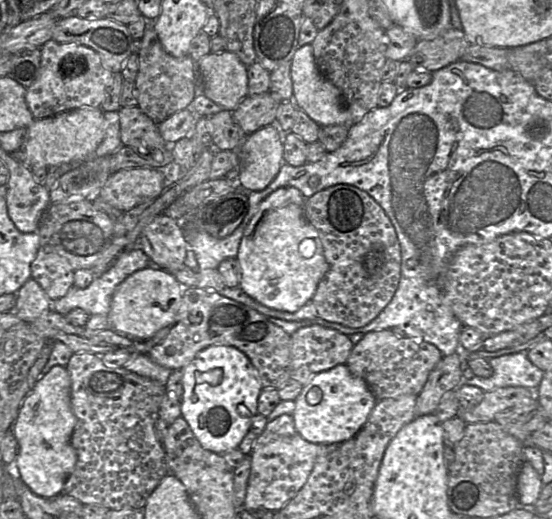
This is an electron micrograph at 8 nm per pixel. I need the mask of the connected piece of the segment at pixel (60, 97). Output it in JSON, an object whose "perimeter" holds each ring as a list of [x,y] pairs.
{"perimeter":[[[53,39],[39,49],[40,73],[25,94],[25,102],[34,119],[51,117],[82,106],[101,106],[113,73],[103,65],[95,50],[78,43],[63,43]]]}

